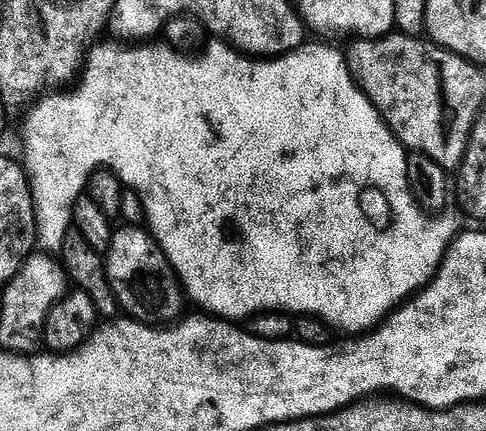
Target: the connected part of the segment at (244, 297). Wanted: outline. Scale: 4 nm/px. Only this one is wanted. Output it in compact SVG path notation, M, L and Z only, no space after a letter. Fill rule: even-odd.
M220 39L209 40L203 52L194 56L181 55L164 43L154 46L153 49L144 49L148 47L120 48L124 49L111 49L108 45L100 45L96 49L95 46L87 55L86 68L78 81L80 86L73 93L64 91L59 95L45 96L43 98L45 101L33 109L32 114L28 117L28 122L24 125L24 157L22 156L22 164L28 175L28 183L32 186L32 198L34 199L34 211L36 212L36 243L45 254L59 254L62 243L66 239L68 230L72 225L72 209L76 205L76 200L79 197L85 196L92 173L103 167L116 173L124 187L139 195L140 202L144 204L147 228L155 241L162 247L166 259L171 263L176 276L179 277L187 300L189 297L194 304L201 305L204 308L201 310L205 314L217 319L240 323L245 319L254 317L256 314L279 311L282 314L307 315L319 318L323 322L327 322L333 330L341 329L342 332L348 333L344 335L363 335L377 328L385 317L389 316L397 307L405 304L413 295L419 293L435 277L436 272L440 269L440 265L444 262L444 254L448 252L449 245L452 244L457 236L458 228L456 229L456 221L452 217L440 217L444 215L429 215L425 210L421 209L420 204L416 201L416 196L412 193L412 188L406 175L408 153L404 146L396 140L395 135L388 129L388 124L383 121L375 107L371 105L370 99L356 86L356 81L352 78L343 52L340 51L339 53L338 50L331 49L328 45L305 43L300 48L295 49L293 53L286 53L271 59L253 59L233 49L231 44L225 43Z

